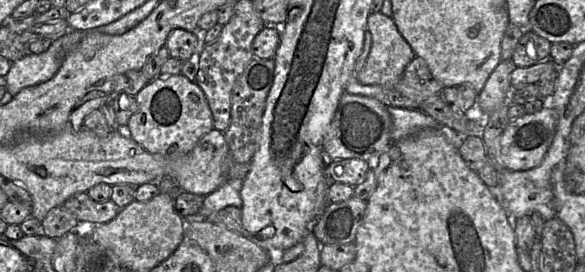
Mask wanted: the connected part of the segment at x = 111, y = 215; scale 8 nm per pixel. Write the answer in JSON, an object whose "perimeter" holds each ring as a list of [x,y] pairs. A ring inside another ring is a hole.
{"perimeter":[[[81,192],[67,199],[63,206],[72,212],[78,222],[89,222],[101,225],[113,220],[121,208],[113,201],[103,203],[94,201],[87,192]]]}

